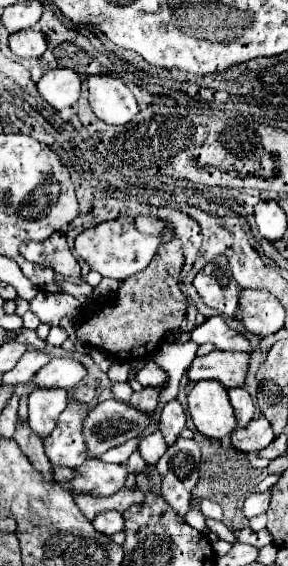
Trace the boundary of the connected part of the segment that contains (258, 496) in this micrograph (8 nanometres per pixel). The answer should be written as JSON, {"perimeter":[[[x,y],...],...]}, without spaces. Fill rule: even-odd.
{"perimeter":[[[269,489],[265,493],[251,493],[243,503],[243,513],[247,519],[265,513],[269,507]]]}

